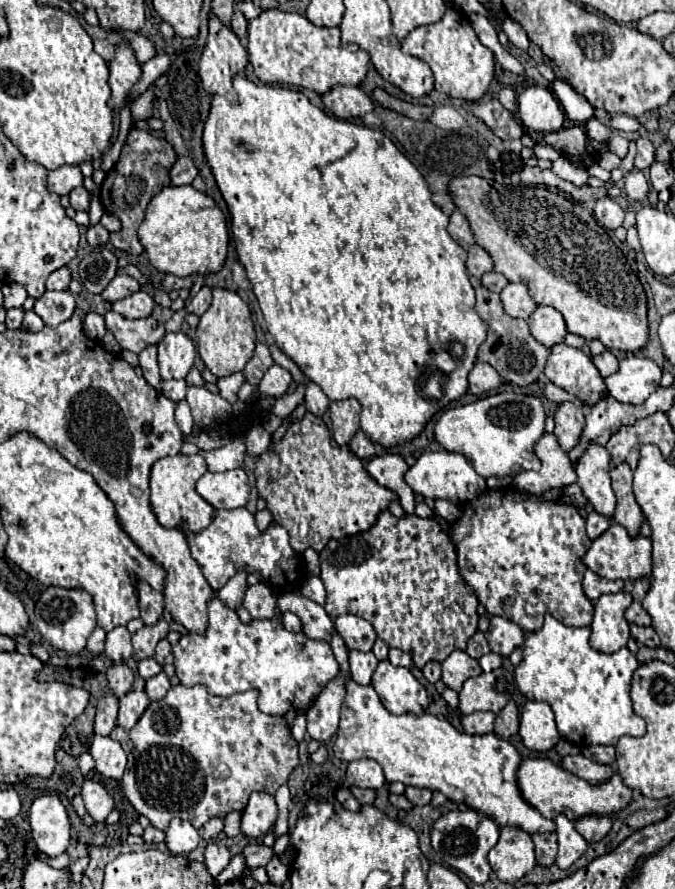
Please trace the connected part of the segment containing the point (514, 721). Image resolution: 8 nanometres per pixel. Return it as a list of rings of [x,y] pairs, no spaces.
[[[509,701],[495,717],[495,733],[503,739],[509,739],[519,731],[519,709],[515,701]]]

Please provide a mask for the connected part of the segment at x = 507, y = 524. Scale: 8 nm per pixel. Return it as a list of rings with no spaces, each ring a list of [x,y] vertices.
[[[486,489],[481,497],[465,503],[461,519],[451,525],[451,541],[457,549],[461,575],[475,589],[479,603],[485,605],[489,615],[507,617],[525,633],[539,631],[545,613],[571,627],[587,627],[593,619],[593,603],[581,589],[581,579],[587,569],[581,557],[591,547],[591,539],[585,533],[585,519],[577,509],[557,499],[559,489],[547,491],[545,495],[521,493],[516,489]]]

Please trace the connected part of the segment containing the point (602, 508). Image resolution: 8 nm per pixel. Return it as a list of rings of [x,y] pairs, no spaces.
[[[591,445],[575,467],[577,485],[595,511],[603,517],[613,517],[615,513],[615,493],[611,489],[609,461],[611,457],[605,447]]]

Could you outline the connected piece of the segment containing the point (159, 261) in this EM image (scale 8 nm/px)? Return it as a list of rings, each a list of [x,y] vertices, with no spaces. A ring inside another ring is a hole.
[[[191,185],[163,187],[163,191],[149,201],[137,237],[145,247],[151,265],[161,273],[171,273],[177,277],[217,273],[225,263],[229,245],[223,211],[209,195]]]

